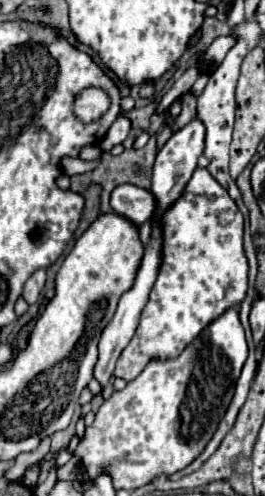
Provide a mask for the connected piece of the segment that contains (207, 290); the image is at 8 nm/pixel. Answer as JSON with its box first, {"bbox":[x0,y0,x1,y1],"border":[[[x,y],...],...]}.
{"bbox":[114,166,248,382],"border":[[[198,166],[194,170],[190,182],[186,184],[186,194],[194,194],[194,196],[192,198],[180,196],[162,214],[160,228],[164,240],[164,260],[158,278],[152,286],[150,298],[142,310],[140,326],[116,362],[114,376],[124,378],[128,382],[134,380],[150,360],[176,358],[216,316],[220,316],[226,308],[240,304],[246,296],[248,262],[242,248],[242,230],[244,230],[242,212],[204,166]]]}

